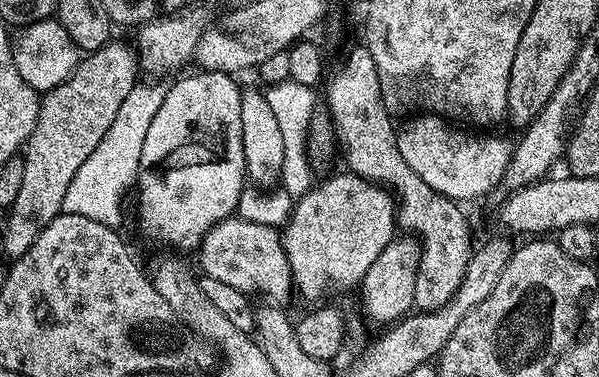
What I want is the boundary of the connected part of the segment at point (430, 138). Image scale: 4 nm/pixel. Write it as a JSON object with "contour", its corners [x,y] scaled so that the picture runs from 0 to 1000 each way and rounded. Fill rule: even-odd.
{"contour":[[[718,300],[686,308],[673,332],[663,334],[661,390],[668,401],[668,422],[715,485],[735,517],[751,525],[755,533],[776,538],[790,523],[810,525],[825,501],[825,488],[841,464],[848,443],[848,395],[843,395],[838,374],[831,363],[790,363],[790,350],[780,347],[771,337],[760,337],[753,324],[743,321],[738,310],[725,310]]]}

